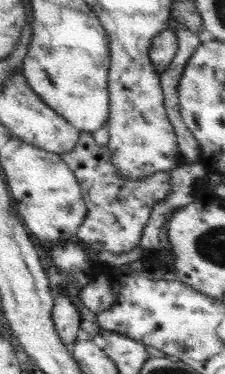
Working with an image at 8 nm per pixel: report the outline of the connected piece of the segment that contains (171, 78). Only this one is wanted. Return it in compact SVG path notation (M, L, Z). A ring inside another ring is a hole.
M172 18L170 28L176 32L178 50L176 50L168 70L164 70L160 74L158 86L160 86L160 92L162 92L162 100L164 100L164 112L166 112L168 122L172 124L172 134L176 138L176 146L178 146L178 152L182 156L182 162L190 164L190 162L198 162L200 160L200 148L194 142L194 138L188 134L188 130L184 128L184 122L180 118L176 84L180 80L180 74L182 74L188 58L204 42L204 36L200 32L192 30L190 26L186 26L184 22L180 22L178 18Z

